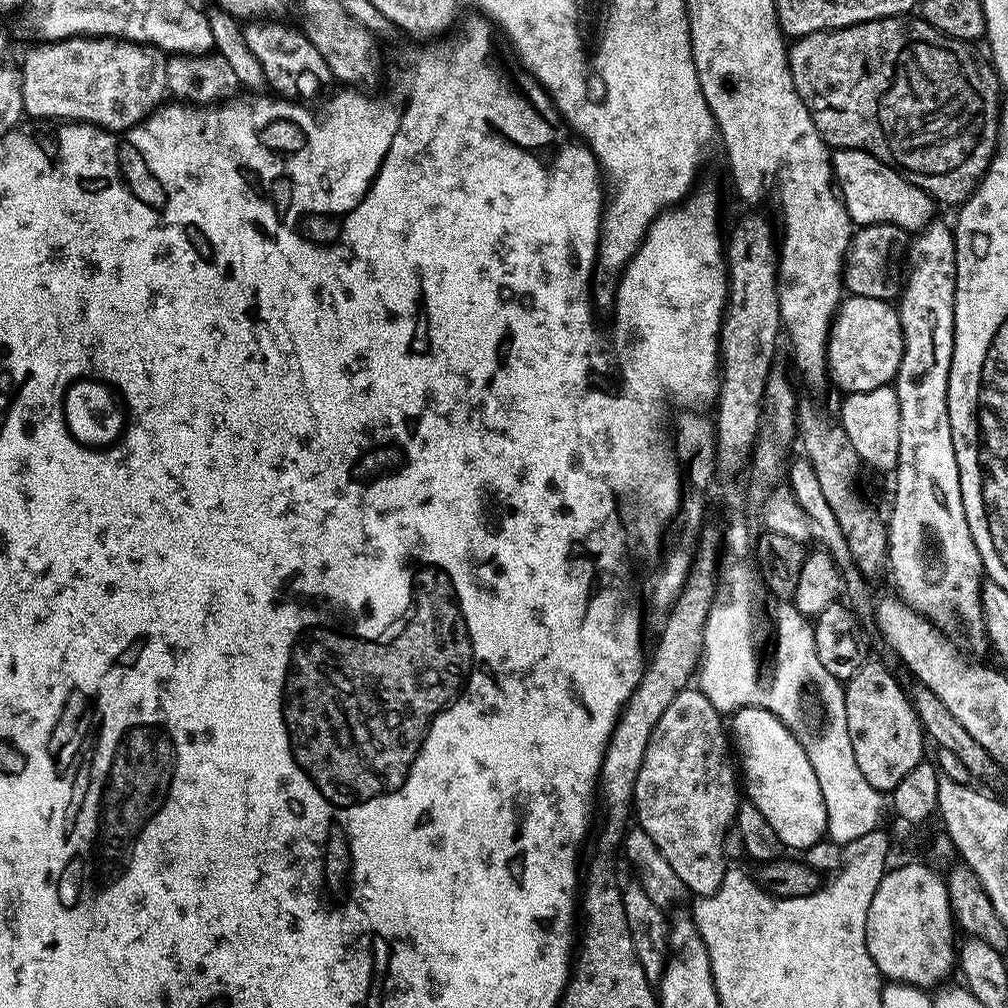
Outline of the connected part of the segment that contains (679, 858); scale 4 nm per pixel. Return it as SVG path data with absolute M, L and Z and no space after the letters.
M699 687L683 688L666 706L642 758L642 770L638 770L636 782L632 786L634 820L640 829L662 850L662 858L674 866L674 874L682 878L689 893L697 897L709 896L722 882L726 871L723 852L724 836L733 827L736 808L742 799L742 788L738 783L738 768L734 763L734 752L730 747L730 736L722 714L700 692Z

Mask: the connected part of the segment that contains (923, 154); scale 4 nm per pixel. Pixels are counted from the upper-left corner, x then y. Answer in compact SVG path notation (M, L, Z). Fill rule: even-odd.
M899 16L886 17L880 20L866 21L849 28L833 28L821 33L814 32L808 36L802 36L791 41L788 50L788 65L790 74L794 78L796 93L802 98L802 102L812 112L812 121L824 143L833 149L860 148L863 152L874 154L882 162L886 162L896 172L902 173L907 180L914 182L923 192L928 193L933 201L959 206L971 196L984 171L992 161L992 155L996 153L996 142L1000 138L1000 106L1002 93L996 72L991 63L979 60L972 56L967 43L955 40L946 34L942 34L937 28L931 28L922 18L901 18Z

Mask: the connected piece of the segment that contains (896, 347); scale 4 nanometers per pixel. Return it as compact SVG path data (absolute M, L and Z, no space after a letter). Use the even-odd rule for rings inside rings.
M853 295L841 299L832 329L828 331L828 371L831 383L836 383L841 393L891 385L902 362L903 349L900 314L889 301Z

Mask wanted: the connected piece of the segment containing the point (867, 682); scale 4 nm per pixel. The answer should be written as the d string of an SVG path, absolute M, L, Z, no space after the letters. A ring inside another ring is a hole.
M865 662L844 684L846 726L854 746L855 761L874 790L890 794L924 759L926 737L905 689L880 664Z

